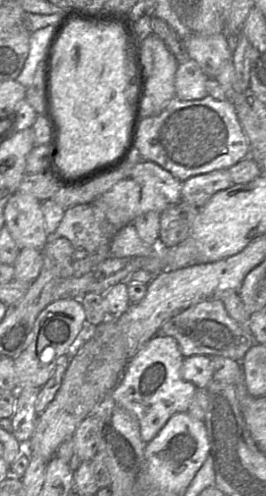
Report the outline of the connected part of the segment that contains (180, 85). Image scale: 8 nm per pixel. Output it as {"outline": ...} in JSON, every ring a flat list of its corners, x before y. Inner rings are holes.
{"outline":[[191,58,178,64,175,73,175,97,181,100,199,100,207,96,208,76]]}

